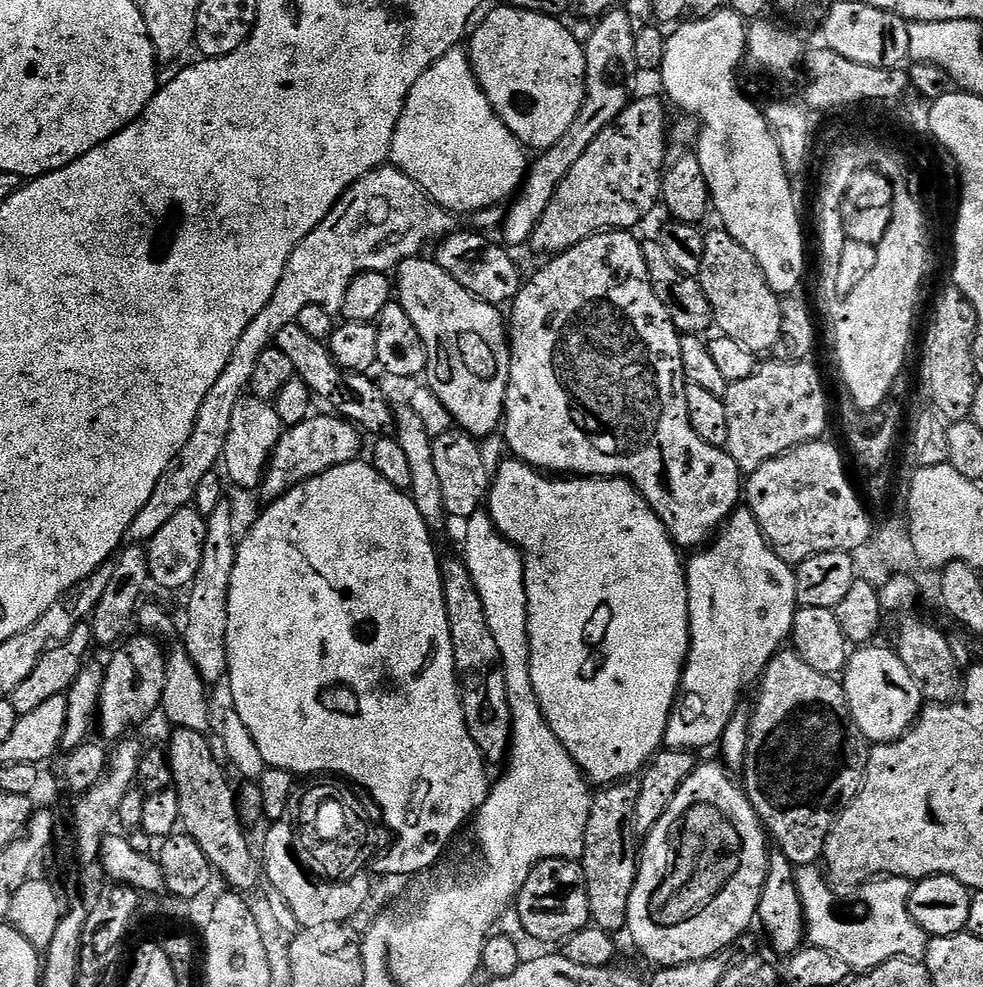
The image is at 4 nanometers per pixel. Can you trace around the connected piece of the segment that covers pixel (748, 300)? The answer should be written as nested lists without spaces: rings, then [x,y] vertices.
[[[709,231],[704,241],[706,254],[702,254],[702,270],[698,279],[702,294],[706,294],[710,301],[715,327],[746,350],[757,354],[771,353],[782,331],[781,297],[766,282],[766,274],[762,274],[758,262],[754,262],[754,254],[730,238],[728,232]]]

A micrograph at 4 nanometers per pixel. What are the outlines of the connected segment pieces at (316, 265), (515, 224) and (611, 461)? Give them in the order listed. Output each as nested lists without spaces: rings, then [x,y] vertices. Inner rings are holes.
[[[381,166],[372,169],[371,172],[362,177],[358,182],[350,185],[342,199],[333,206],[330,214],[322,218],[322,222],[290,254],[286,262],[286,270],[282,270],[282,278],[278,282],[278,290],[274,290],[274,298],[262,306],[262,314],[246,326],[242,338],[238,338],[238,346],[234,346],[234,354],[230,354],[230,362],[226,362],[226,370],[218,374],[218,382],[210,386],[210,394],[202,398],[202,406],[198,410],[198,418],[194,422],[194,430],[182,446],[182,450],[176,455],[175,462],[158,478],[158,486],[154,486],[154,494],[150,494],[150,502],[138,510],[138,518],[130,522],[130,530],[127,539],[132,542],[147,542],[178,514],[178,510],[189,507],[195,501],[198,482],[202,482],[202,477],[210,474],[221,463],[226,446],[226,434],[230,434],[230,417],[233,414],[234,406],[238,406],[240,397],[248,392],[248,383],[254,375],[254,362],[262,355],[262,350],[273,347],[276,343],[278,330],[282,326],[295,324],[298,314],[306,310],[306,306],[322,305],[326,311],[333,314],[340,314],[344,311],[346,302],[346,290],[350,290],[350,282],[358,274],[363,272],[386,272],[391,273],[403,260],[409,260],[421,255],[428,243],[439,242],[449,235],[457,227],[457,217],[448,213],[440,204],[433,204],[431,198],[408,177],[402,169],[395,166]]]
[[[612,9],[595,21],[593,28],[596,29],[589,34],[584,44],[586,78],[584,101],[578,110],[578,118],[574,118],[570,130],[566,130],[566,134],[562,134],[562,138],[558,138],[554,146],[543,149],[537,155],[540,157],[531,161],[524,177],[522,191],[515,197],[516,205],[509,216],[507,213],[502,224],[502,240],[505,245],[527,245],[531,241],[542,214],[546,214],[546,206],[550,206],[550,198],[554,198],[562,178],[570,174],[570,166],[574,166],[574,162],[578,162],[578,158],[586,154],[590,142],[594,142],[594,138],[598,138],[598,134],[602,134],[602,130],[606,130],[606,126],[610,126],[614,118],[618,118],[618,114],[622,114],[637,95],[636,79],[641,79],[642,73],[638,62],[635,61],[636,33],[632,31],[625,9]]]
[[[628,230],[600,232],[597,236],[578,242],[570,250],[553,256],[547,261],[545,268],[540,268],[532,277],[525,279],[520,285],[520,292],[510,305],[510,378],[504,403],[502,435],[508,443],[508,451],[515,459],[529,464],[545,474],[567,474],[572,478],[619,478],[629,480],[640,491],[654,514],[666,526],[668,535],[672,537],[676,547],[681,550],[699,549],[707,545],[717,535],[724,521],[741,507],[742,473],[739,466],[730,458],[727,450],[718,446],[710,446],[710,442],[702,442],[698,434],[694,434],[694,426],[690,426],[690,414],[686,414],[686,383],[682,366],[681,333],[677,332],[674,322],[670,322],[670,314],[666,314],[666,306],[658,302],[658,294],[654,294],[654,286],[650,282],[650,274],[646,270],[646,258],[640,249],[641,241],[632,237]]]

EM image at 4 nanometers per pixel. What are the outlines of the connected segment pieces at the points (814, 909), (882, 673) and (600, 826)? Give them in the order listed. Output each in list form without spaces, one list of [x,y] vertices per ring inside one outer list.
[[[801,864],[796,868],[796,885],[804,907],[806,940],[811,947],[830,950],[830,954],[842,958],[842,962],[846,962],[852,970],[871,970],[879,964],[898,959],[923,961],[930,937],[922,930],[922,926],[918,926],[918,922],[914,922],[910,914],[908,899],[912,893],[913,881],[904,876],[885,876],[873,878],[867,884],[852,886],[847,890],[837,890],[822,872],[820,877],[819,871],[821,869],[816,864]]]
[[[860,646],[849,655],[848,667],[842,673],[842,683],[850,714],[854,714],[854,722],[858,722],[858,730],[862,730],[873,745],[893,744],[895,740],[901,740],[915,724],[926,701],[900,655],[891,647],[876,647]]]
[[[635,776],[601,787],[593,795],[590,818],[583,835],[583,854],[578,863],[586,878],[589,919],[595,927],[609,934],[617,934],[627,927],[630,894],[639,868],[634,818],[641,782],[641,777]]]

